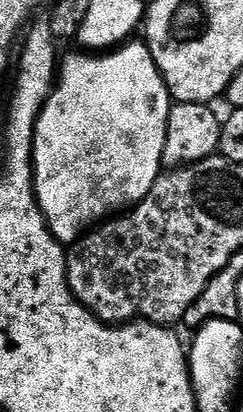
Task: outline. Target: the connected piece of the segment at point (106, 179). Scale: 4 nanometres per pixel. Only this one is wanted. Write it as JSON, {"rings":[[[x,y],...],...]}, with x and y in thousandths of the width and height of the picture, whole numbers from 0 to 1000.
{"rings":[[[531,97],[440,126],[325,126],[329,131],[288,133],[267,150],[259,143],[239,160],[230,206],[214,211],[210,228],[198,231],[181,260],[165,267],[132,333],[132,444],[173,524],[189,534],[206,563],[243,587],[309,592],[399,544],[424,541],[498,515],[539,512],[543,502],[576,493],[609,473],[617,456],[634,456],[634,447],[658,434],[675,403],[667,359],[683,359],[683,301],[700,291],[716,240],[683,214],[650,155],[634,155],[605,100],[560,100]]]}

